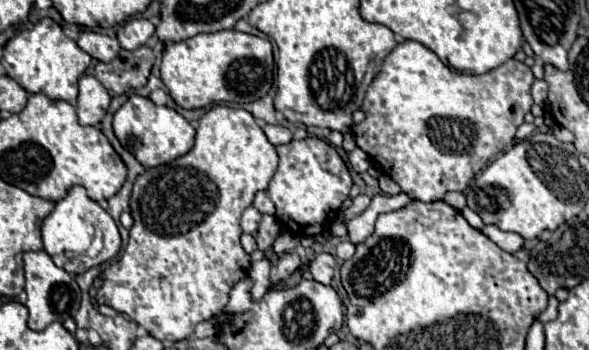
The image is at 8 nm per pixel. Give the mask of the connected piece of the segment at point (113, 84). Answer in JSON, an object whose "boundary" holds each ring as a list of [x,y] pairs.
{"boundary":[[[149,47],[135,51],[121,51],[111,63],[97,63],[95,77],[111,95],[123,95],[131,89],[145,87],[153,67],[153,55]]]}

